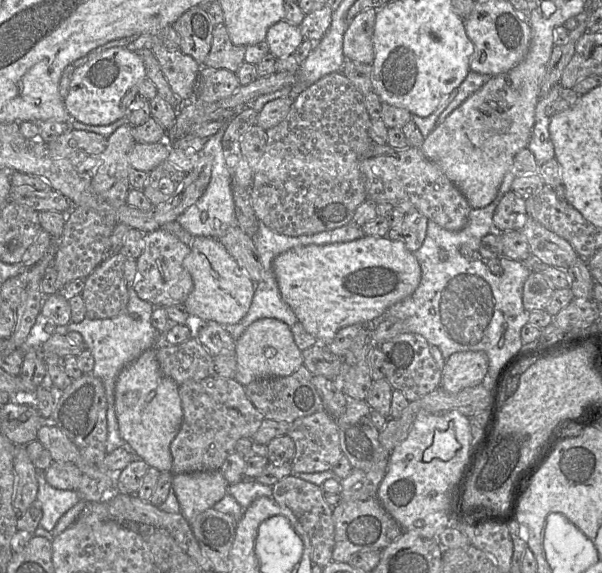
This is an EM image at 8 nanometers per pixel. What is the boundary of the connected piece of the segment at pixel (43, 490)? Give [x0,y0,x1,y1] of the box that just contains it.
[36,471,80,532]

